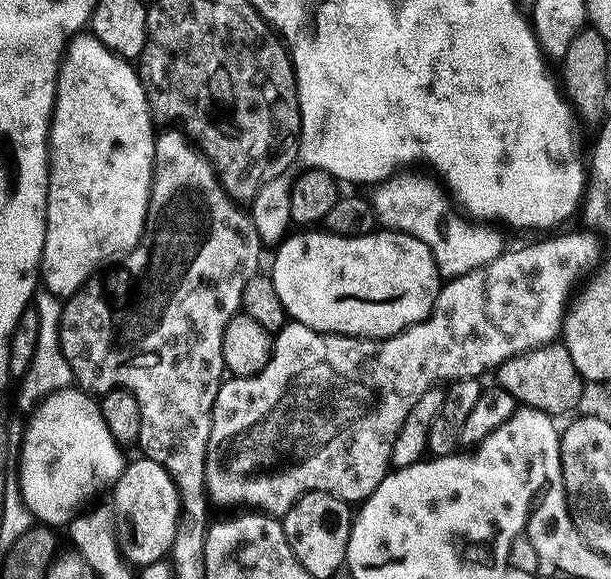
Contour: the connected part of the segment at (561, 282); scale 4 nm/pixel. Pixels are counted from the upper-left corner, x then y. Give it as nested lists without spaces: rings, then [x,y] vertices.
[[[562,233],[555,234],[554,239],[546,239],[543,243],[530,243],[527,247],[518,247],[515,251],[503,250],[488,265],[466,273],[441,284],[434,302],[434,310],[424,321],[406,327],[398,335],[387,339],[356,339],[353,335],[328,335],[325,331],[317,331],[303,323],[287,321],[273,336],[270,349],[270,360],[264,369],[255,375],[230,377],[223,382],[216,393],[216,401],[212,409],[212,425],[206,450],[206,494],[211,504],[219,503],[222,507],[230,507],[233,503],[243,503],[243,508],[257,509],[259,512],[281,517],[292,509],[292,505],[304,493],[309,491],[327,491],[351,505],[361,504],[380,485],[382,478],[391,470],[390,458],[392,445],[400,433],[400,425],[404,425],[404,417],[408,417],[412,405],[420,401],[423,393],[428,393],[438,379],[453,381],[455,379],[476,379],[485,376],[485,371],[493,372],[506,360],[522,355],[533,347],[544,347],[547,343],[559,338],[562,321],[568,310],[566,291],[572,287],[575,264],[566,264],[566,238]]]

